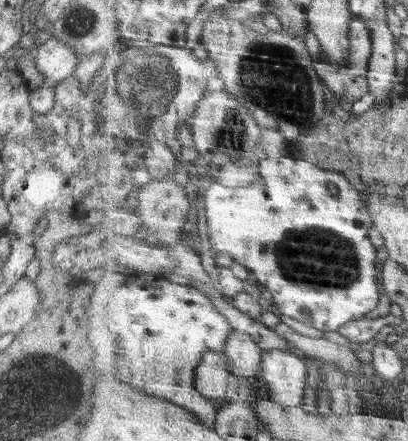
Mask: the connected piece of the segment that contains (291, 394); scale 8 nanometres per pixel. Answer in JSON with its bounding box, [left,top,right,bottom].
[262,349,309,407]

